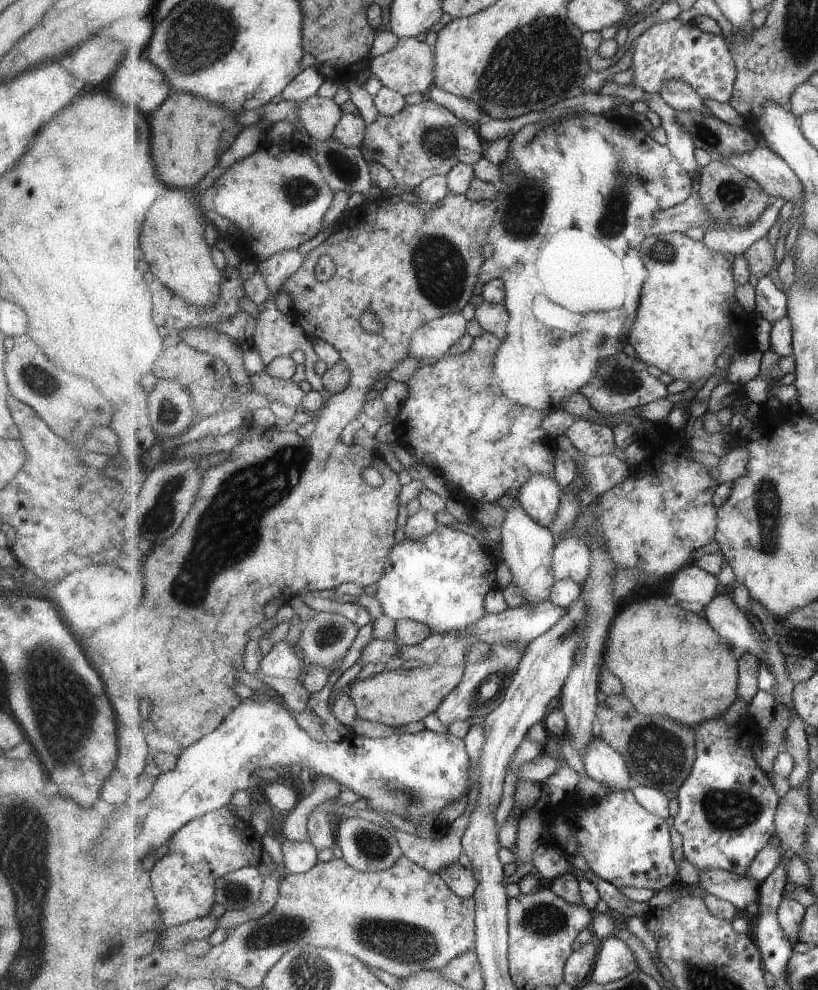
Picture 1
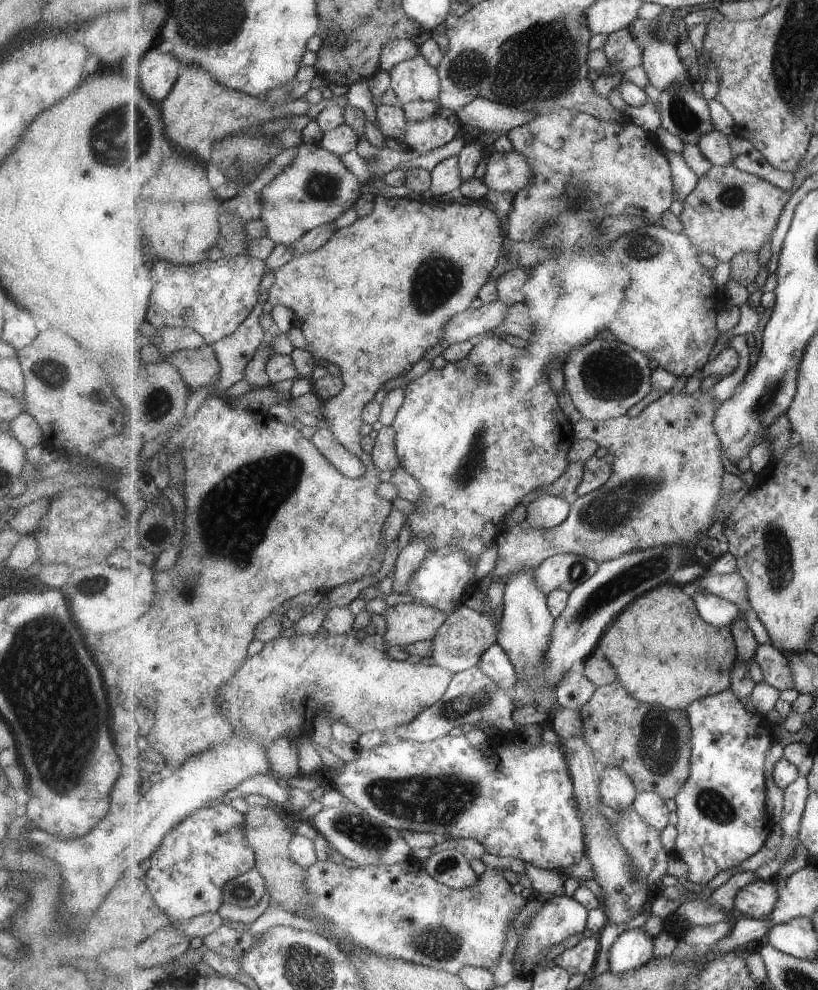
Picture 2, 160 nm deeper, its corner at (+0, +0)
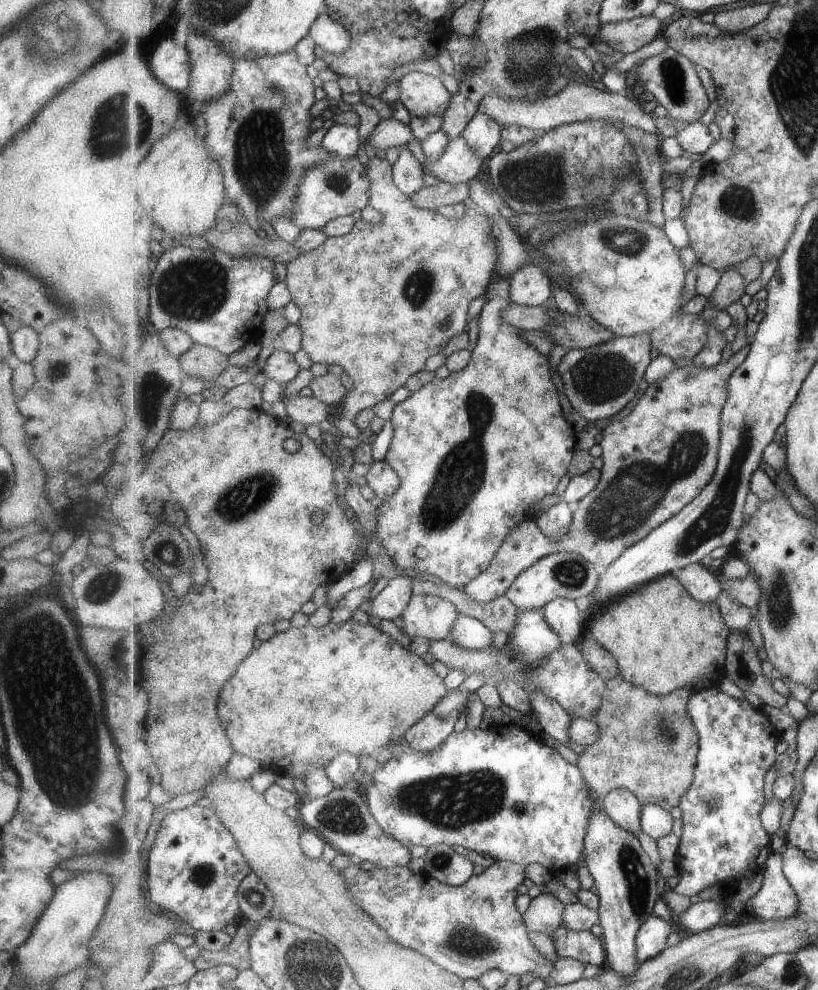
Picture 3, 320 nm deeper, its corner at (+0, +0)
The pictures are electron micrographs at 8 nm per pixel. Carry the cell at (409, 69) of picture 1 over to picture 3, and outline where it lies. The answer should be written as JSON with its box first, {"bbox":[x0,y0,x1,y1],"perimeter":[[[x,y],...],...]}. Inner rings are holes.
{"bbox":[399,71,452,117],"perimeter":[[[411,71],[399,80],[400,101],[414,117],[443,117],[452,95],[437,76]]]}

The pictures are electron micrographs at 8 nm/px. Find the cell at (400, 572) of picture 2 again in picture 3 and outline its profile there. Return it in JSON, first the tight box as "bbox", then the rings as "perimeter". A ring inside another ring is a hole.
{"bbox":[369,578,415,620],"perimeter":[[[403,578],[391,579],[388,585],[372,600],[369,614],[381,620],[402,618],[409,601],[415,596],[411,582]]]}

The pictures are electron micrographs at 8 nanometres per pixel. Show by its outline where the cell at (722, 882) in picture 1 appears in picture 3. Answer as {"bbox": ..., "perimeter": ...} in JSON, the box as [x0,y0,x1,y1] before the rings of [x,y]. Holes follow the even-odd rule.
{"bbox":[751,852,800,921],"perimeter":[[[771,852],[762,871],[763,884],[751,898],[754,908],[751,916],[765,921],[780,921],[797,916],[800,898],[784,873],[781,853]]]}

